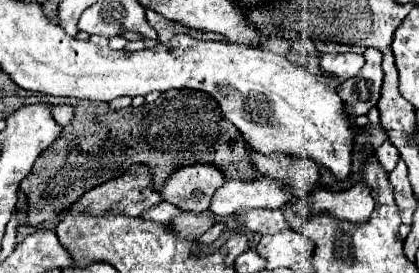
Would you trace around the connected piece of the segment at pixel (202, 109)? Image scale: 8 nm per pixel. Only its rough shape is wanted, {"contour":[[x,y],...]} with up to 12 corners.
{"contour":[[203,91],[77,107],[21,181],[41,221],[151,167],[215,165],[255,181],[243,135]]}

